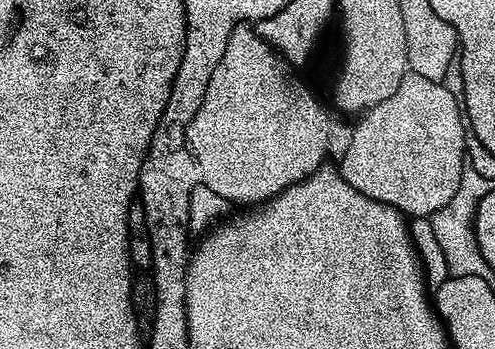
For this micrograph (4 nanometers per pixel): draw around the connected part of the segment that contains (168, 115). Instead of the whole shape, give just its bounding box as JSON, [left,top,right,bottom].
[137,88,203,232]

